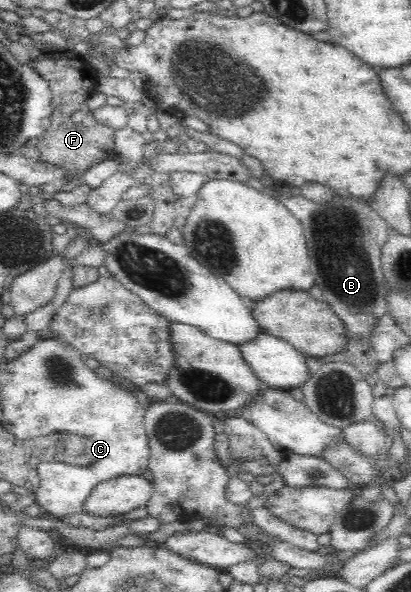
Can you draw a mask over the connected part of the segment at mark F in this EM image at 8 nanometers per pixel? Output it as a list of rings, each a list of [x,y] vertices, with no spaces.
[[[70,48],[54,49],[46,54],[40,53],[30,61],[30,65],[48,83],[54,104],[51,128],[34,141],[39,151],[39,161],[62,168],[67,173],[66,179],[70,181],[69,186],[63,189],[70,190],[77,185],[76,180],[82,178],[82,174],[94,164],[117,159],[115,131],[109,126],[98,123],[86,103],[91,94],[96,92],[97,74],[88,62]]]

